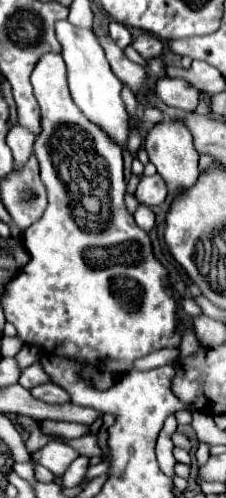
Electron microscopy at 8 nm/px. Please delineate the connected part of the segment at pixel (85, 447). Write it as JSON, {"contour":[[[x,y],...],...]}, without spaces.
{"contour":[[[50,435],[50,437],[57,438],[60,437],[65,444],[71,446],[80,455],[85,455],[89,458],[93,456],[101,456],[102,451],[98,445],[98,439],[95,435],[85,435],[76,439],[67,439],[57,435]]]}

